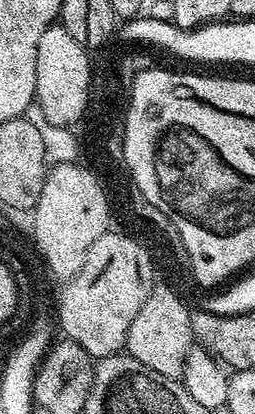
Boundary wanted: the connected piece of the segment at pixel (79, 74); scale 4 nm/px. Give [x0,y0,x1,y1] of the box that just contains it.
[35,25,87,127]

